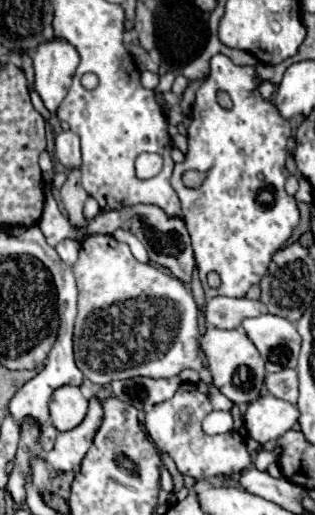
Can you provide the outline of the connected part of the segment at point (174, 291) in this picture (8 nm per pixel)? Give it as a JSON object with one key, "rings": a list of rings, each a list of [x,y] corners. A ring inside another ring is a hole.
{"rings":[[[89,235],[81,241],[79,259],[73,265],[73,273],[79,287],[77,319],[75,319],[75,363],[81,373],[99,385],[107,385],[115,379],[131,377],[175,377],[183,369],[195,369],[201,375],[201,381],[209,385],[211,395],[221,395],[211,385],[211,373],[203,365],[203,353],[197,347],[197,303],[187,291],[187,287],[171,275],[165,275],[161,269],[151,263],[139,263],[127,243],[119,243],[113,235]]]}

